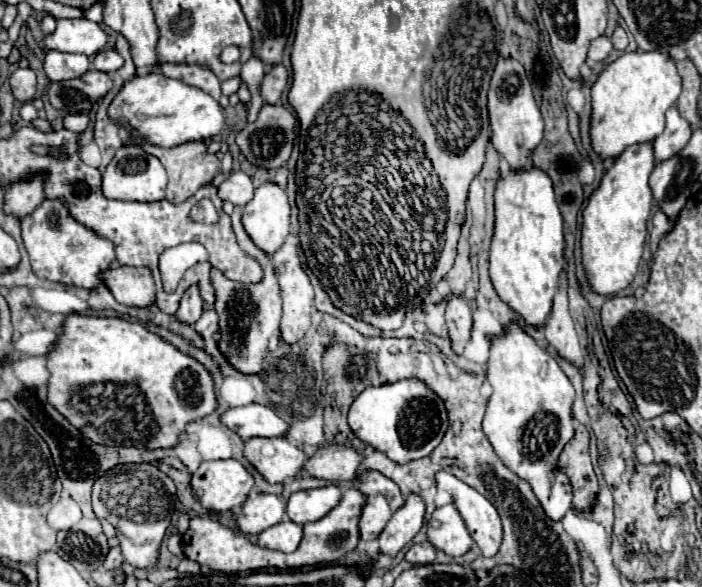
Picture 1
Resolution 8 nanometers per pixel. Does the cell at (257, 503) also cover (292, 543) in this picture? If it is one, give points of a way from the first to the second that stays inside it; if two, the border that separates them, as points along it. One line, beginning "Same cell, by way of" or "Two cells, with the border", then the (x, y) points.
Two cells, with the border (255, 537), (260, 532), (266, 530), (266, 528), (279, 524), (285, 517)

